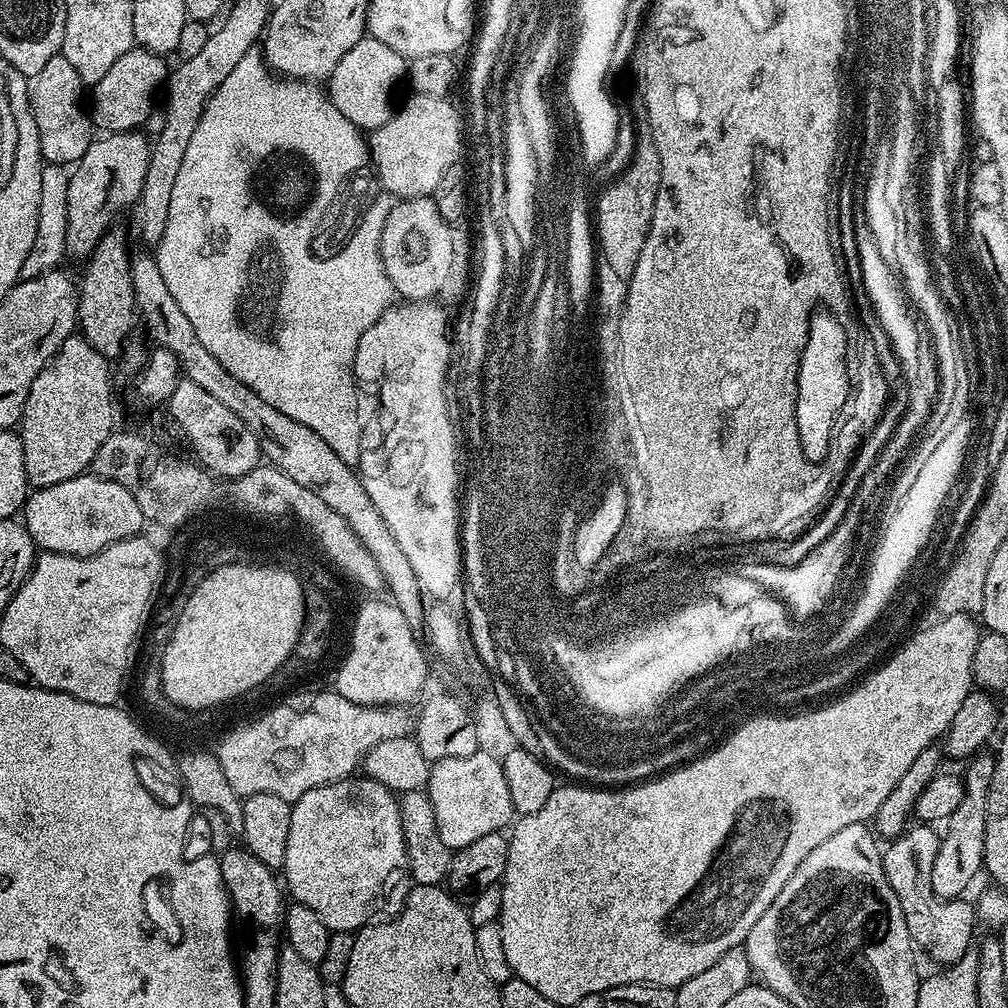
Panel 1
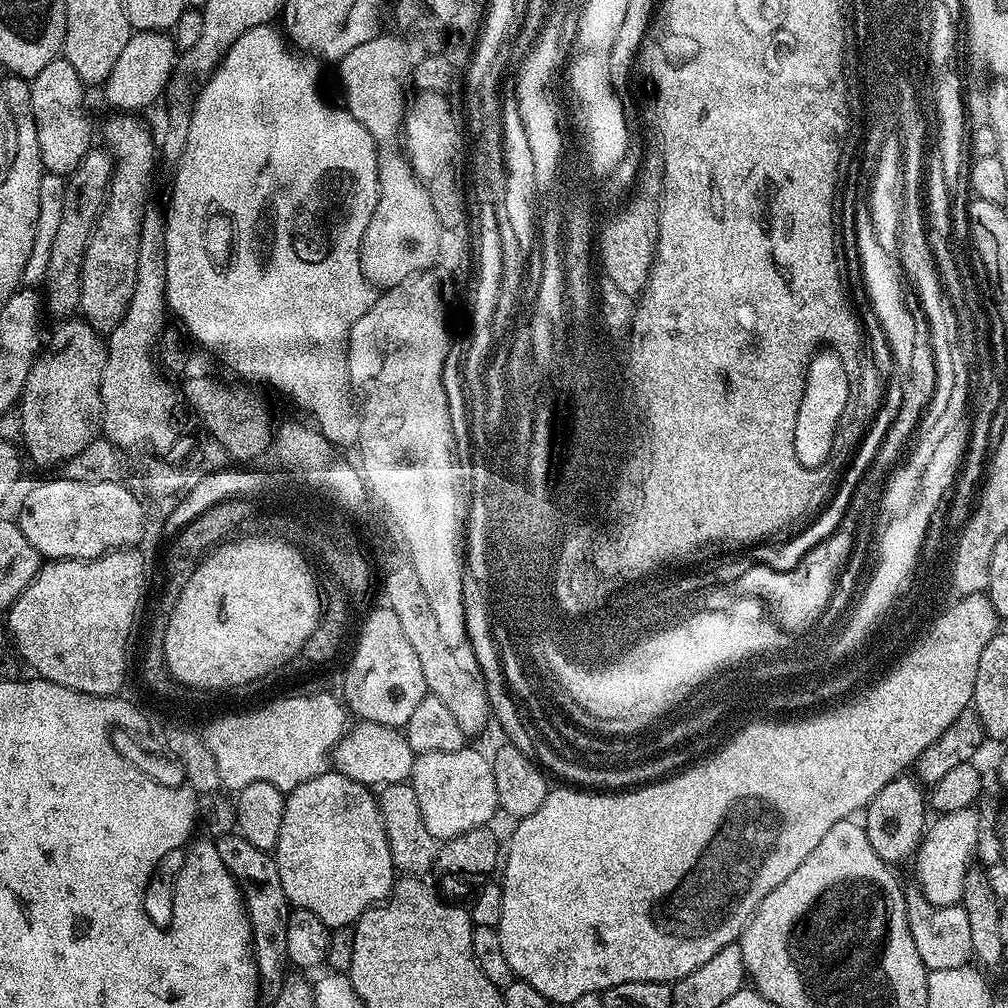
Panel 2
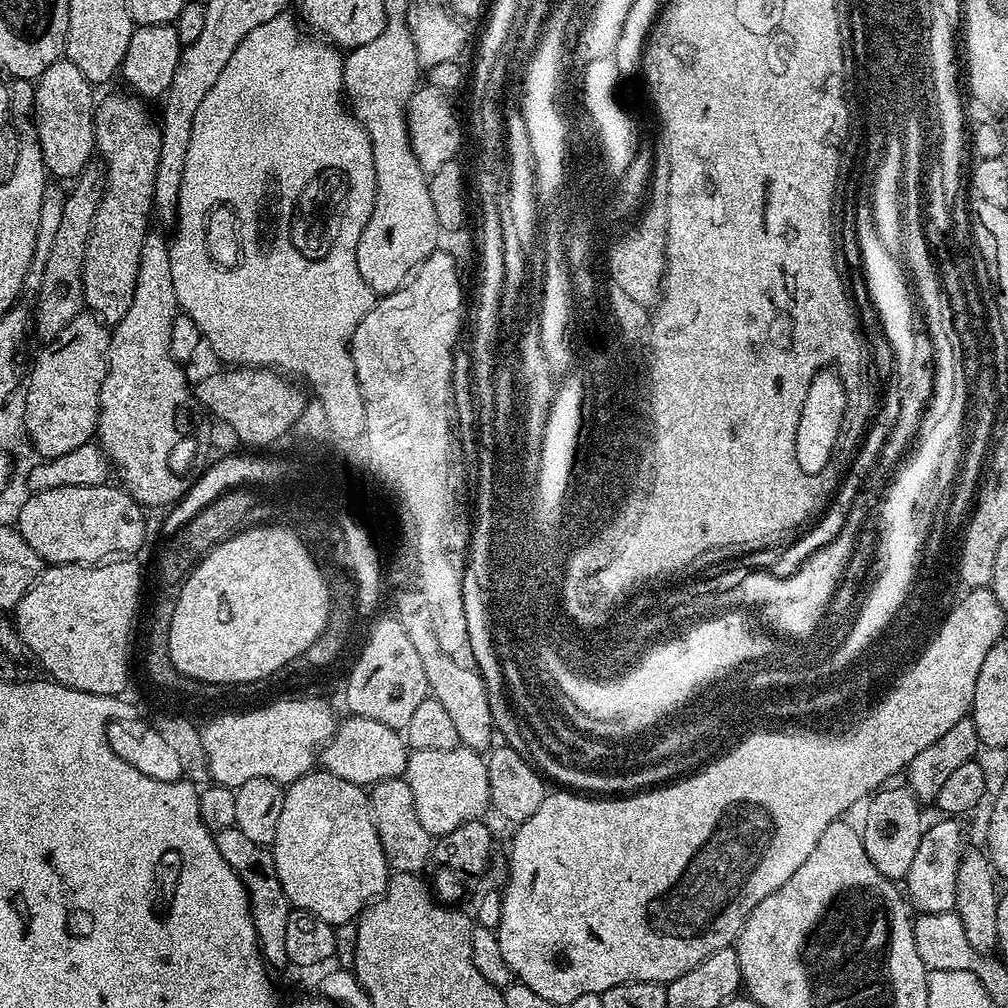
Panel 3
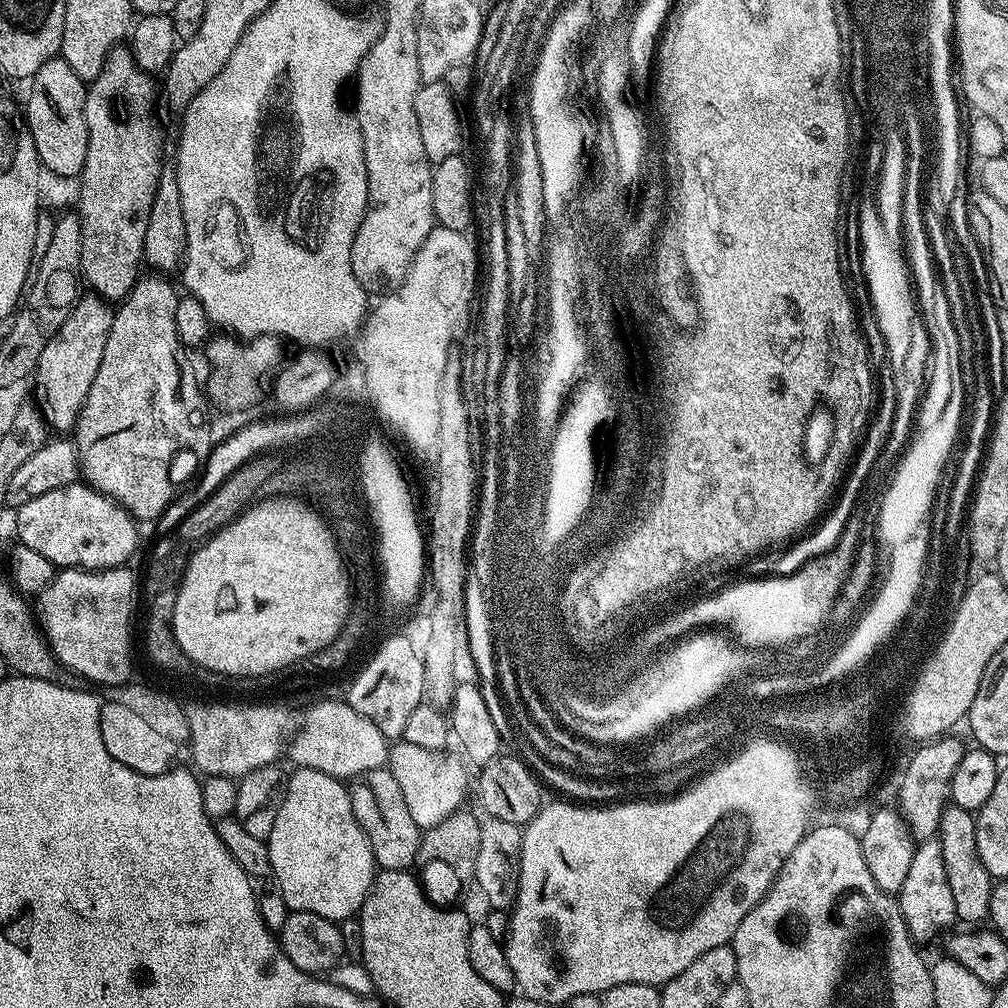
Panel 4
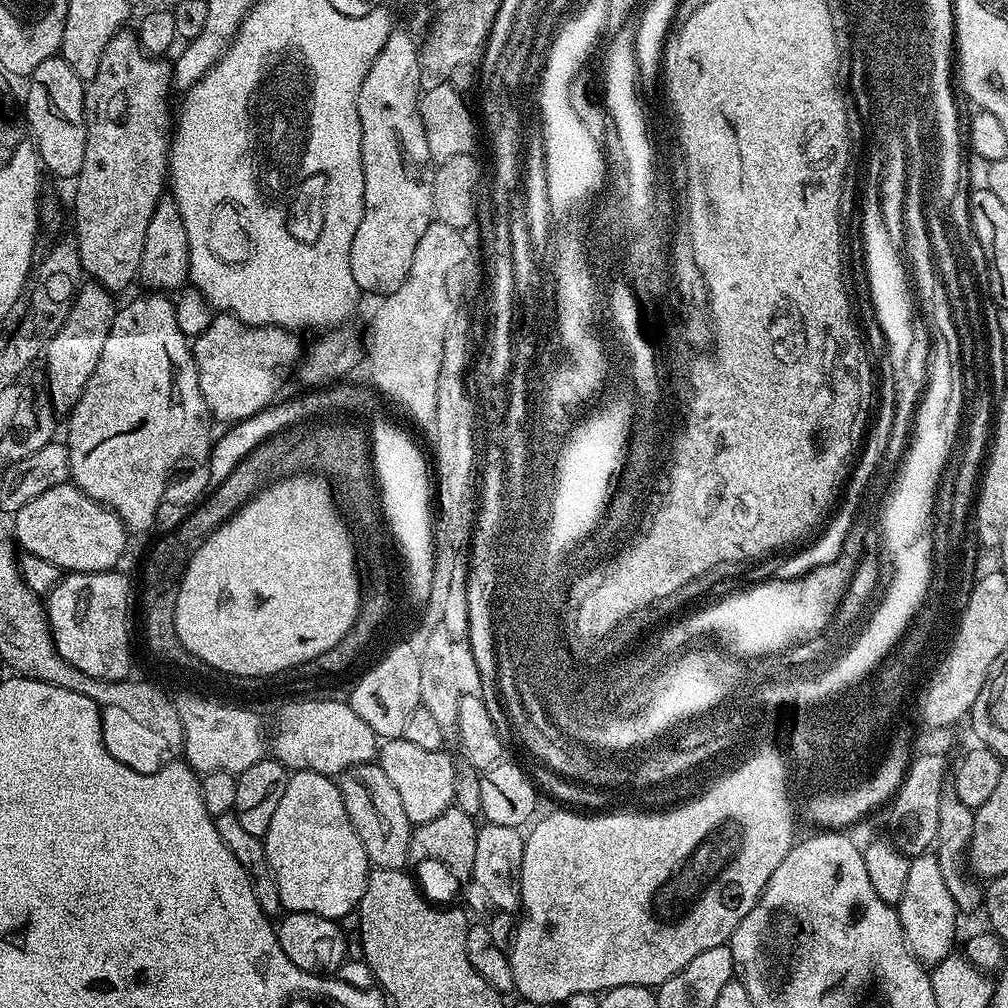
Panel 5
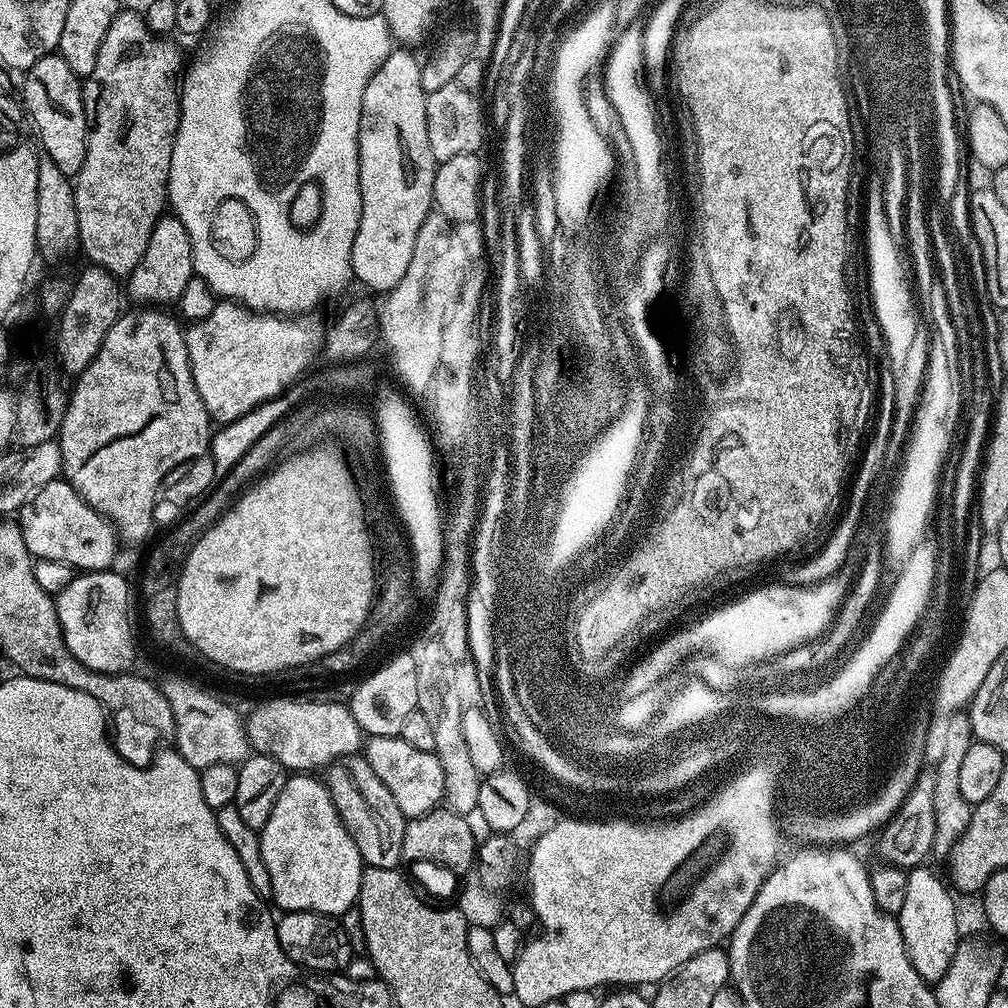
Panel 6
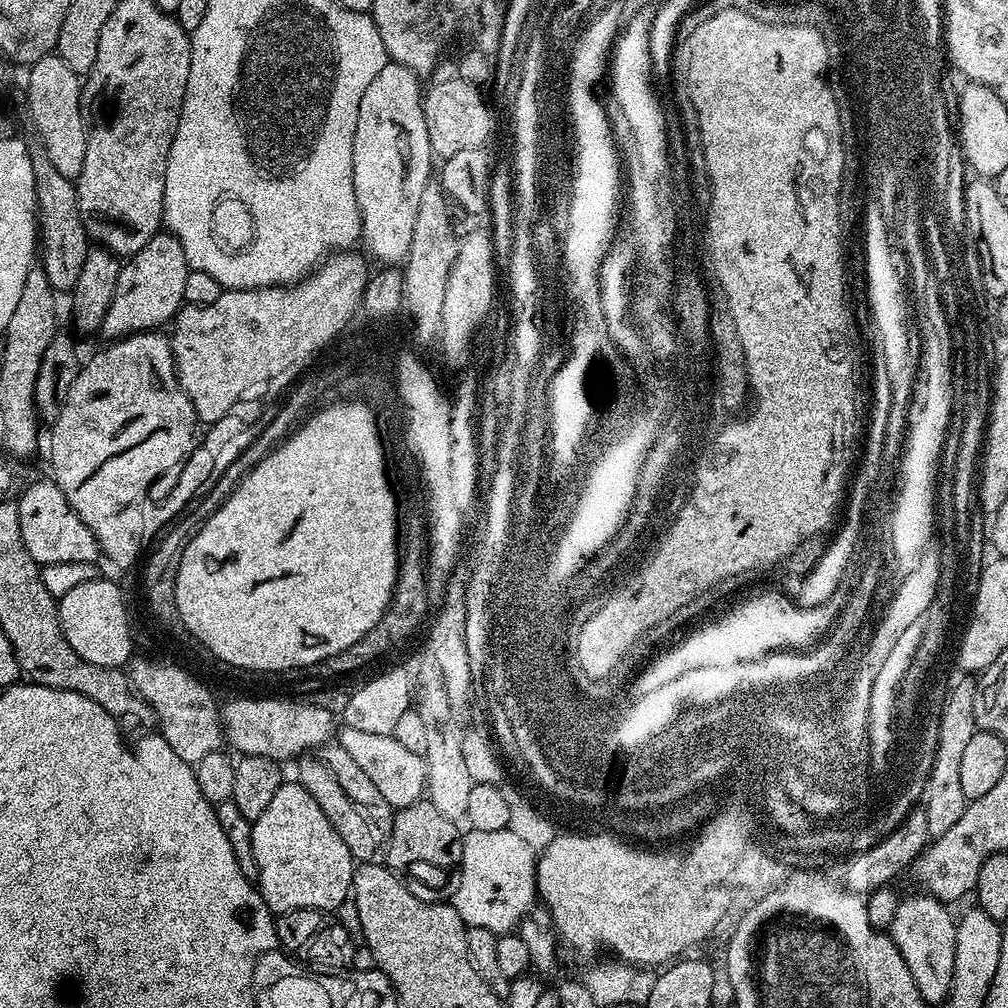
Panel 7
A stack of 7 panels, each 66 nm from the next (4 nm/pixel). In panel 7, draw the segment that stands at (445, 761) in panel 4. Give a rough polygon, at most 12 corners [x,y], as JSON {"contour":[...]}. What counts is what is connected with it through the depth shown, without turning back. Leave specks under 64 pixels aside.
{"contour":[[347,726],[338,744],[392,809],[423,797],[424,756]]}

